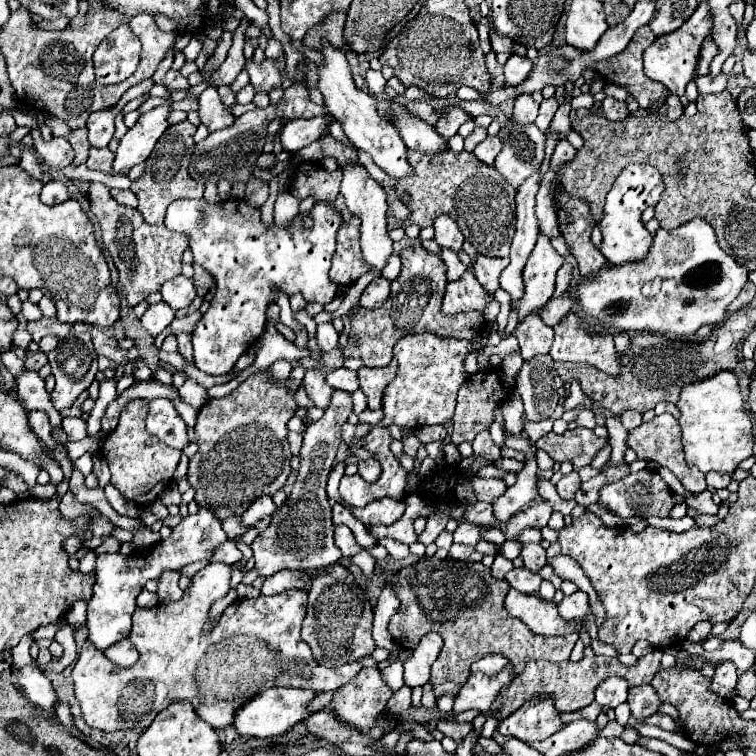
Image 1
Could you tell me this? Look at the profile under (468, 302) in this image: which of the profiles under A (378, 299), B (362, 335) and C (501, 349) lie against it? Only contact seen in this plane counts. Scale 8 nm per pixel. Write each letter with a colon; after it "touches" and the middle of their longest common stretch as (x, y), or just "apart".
A: apart
B: touches (452, 314)
C: apart

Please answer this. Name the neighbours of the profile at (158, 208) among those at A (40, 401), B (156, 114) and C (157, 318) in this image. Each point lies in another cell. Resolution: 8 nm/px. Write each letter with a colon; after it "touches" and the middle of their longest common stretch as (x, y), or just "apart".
A: apart
B: touches (155, 143)
C: apart

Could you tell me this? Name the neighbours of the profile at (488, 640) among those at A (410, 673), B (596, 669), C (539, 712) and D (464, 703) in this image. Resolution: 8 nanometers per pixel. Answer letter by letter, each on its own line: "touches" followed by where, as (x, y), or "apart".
A: touches (439, 651)
B: touches (543, 660)
C: apart
D: touches (464, 684)

